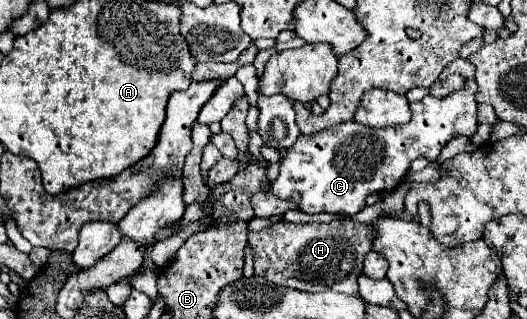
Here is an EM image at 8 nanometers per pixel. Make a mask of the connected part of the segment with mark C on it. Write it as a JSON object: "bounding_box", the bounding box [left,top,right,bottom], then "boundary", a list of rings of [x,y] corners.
{"bounding_box":[271,78,477,214],"boundary":[[[475,78],[465,80],[463,90],[451,92],[447,98],[435,98],[427,94],[423,100],[411,104],[413,118],[403,124],[403,126],[389,126],[389,128],[369,128],[361,126],[357,122],[343,122],[339,126],[333,126],[331,130],[323,130],[315,134],[315,138],[299,138],[285,154],[281,162],[281,172],[279,178],[271,184],[271,192],[287,200],[295,192],[299,192],[299,212],[305,214],[319,214],[319,212],[333,212],[333,214],[357,214],[363,210],[365,198],[373,192],[387,192],[399,186],[399,182],[405,178],[409,172],[409,166],[415,158],[423,156],[429,162],[437,162],[437,156],[441,148],[457,134],[463,136],[473,136],[477,130],[477,102],[475,102],[475,92],[477,92],[477,82]]]}

